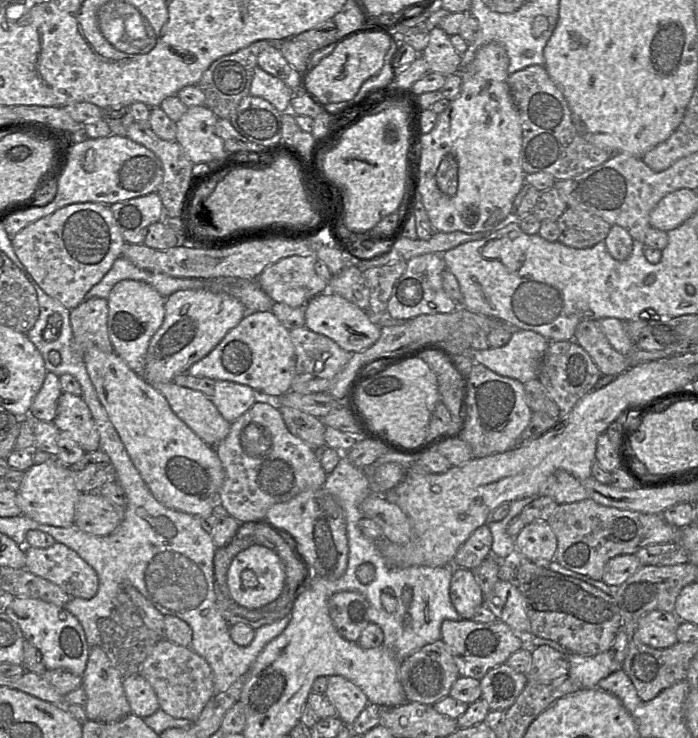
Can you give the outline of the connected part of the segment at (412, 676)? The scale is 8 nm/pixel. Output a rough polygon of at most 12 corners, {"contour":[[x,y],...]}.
{"contour":[[442,640],[401,661],[407,701],[431,706],[459,677]]}

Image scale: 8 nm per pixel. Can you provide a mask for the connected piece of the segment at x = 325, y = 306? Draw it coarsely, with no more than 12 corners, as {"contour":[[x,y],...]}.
{"contour":[[329,291],[306,304],[305,327],[350,353],[381,335],[364,310]]}

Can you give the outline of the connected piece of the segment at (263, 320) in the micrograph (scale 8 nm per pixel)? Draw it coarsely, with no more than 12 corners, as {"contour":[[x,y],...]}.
{"contour":[[271,311],[246,313],[187,373],[280,397],[296,355]]}

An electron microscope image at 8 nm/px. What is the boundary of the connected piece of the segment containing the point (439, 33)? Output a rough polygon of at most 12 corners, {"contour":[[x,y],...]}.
{"contour":[[438,26],[419,55],[429,71],[460,71],[461,56]]}

